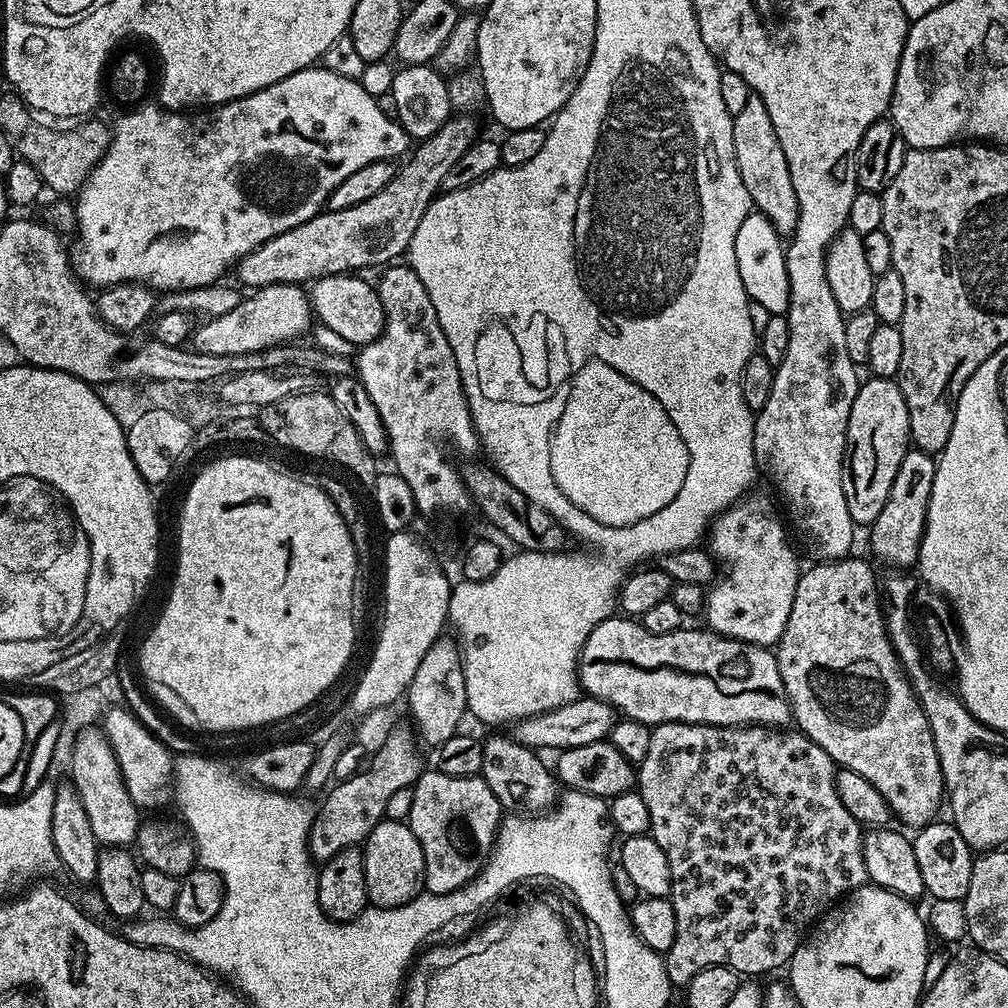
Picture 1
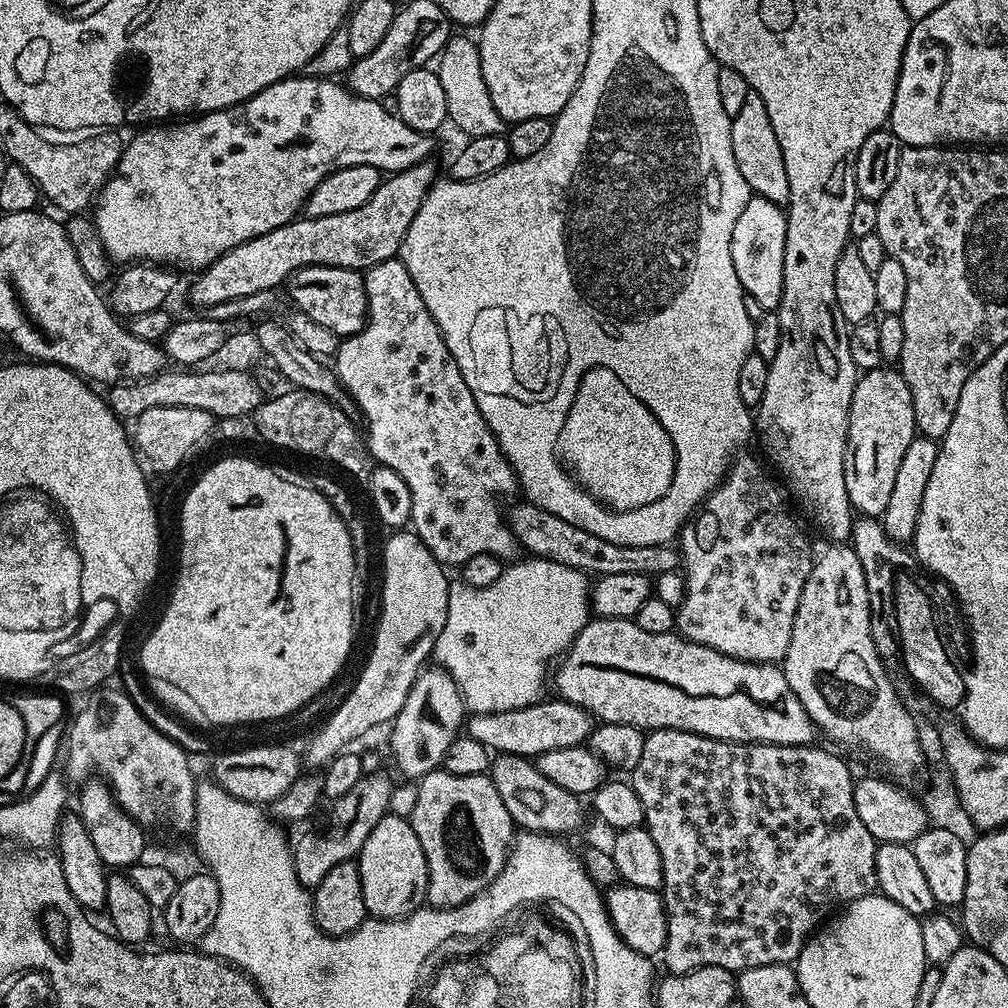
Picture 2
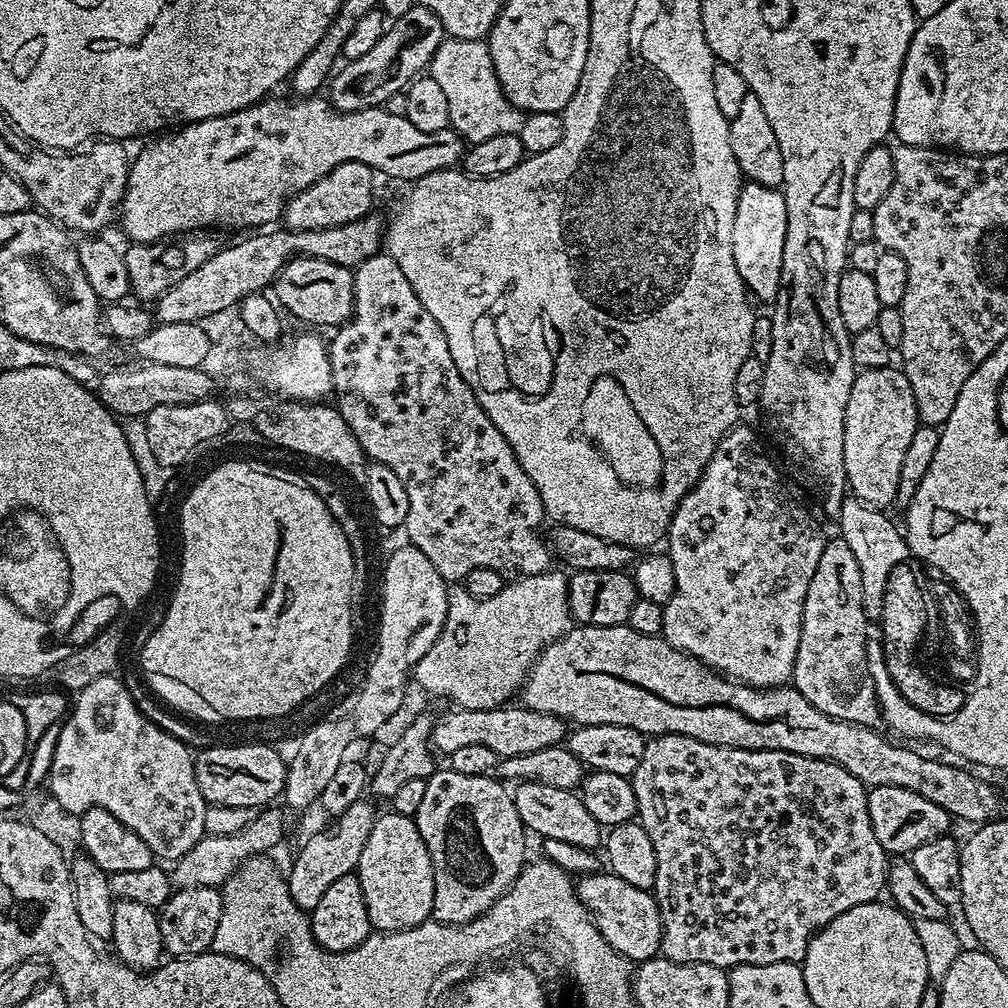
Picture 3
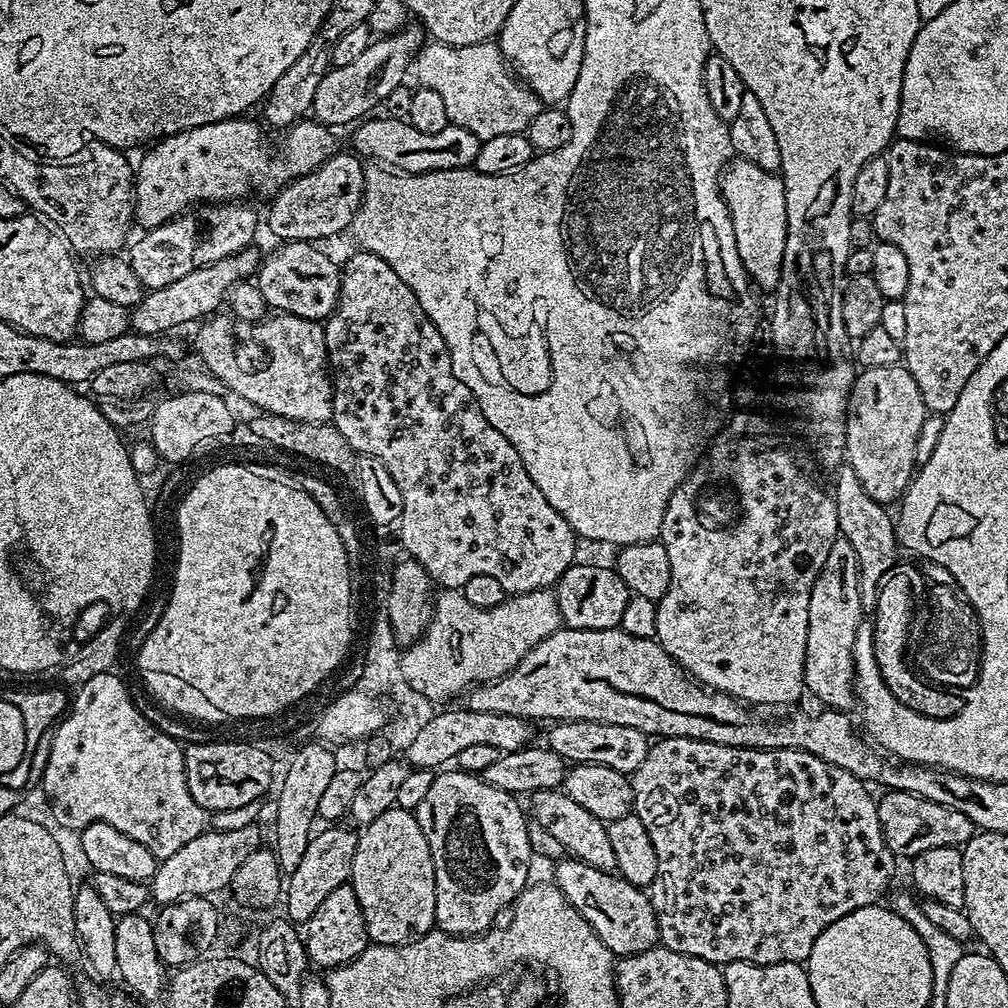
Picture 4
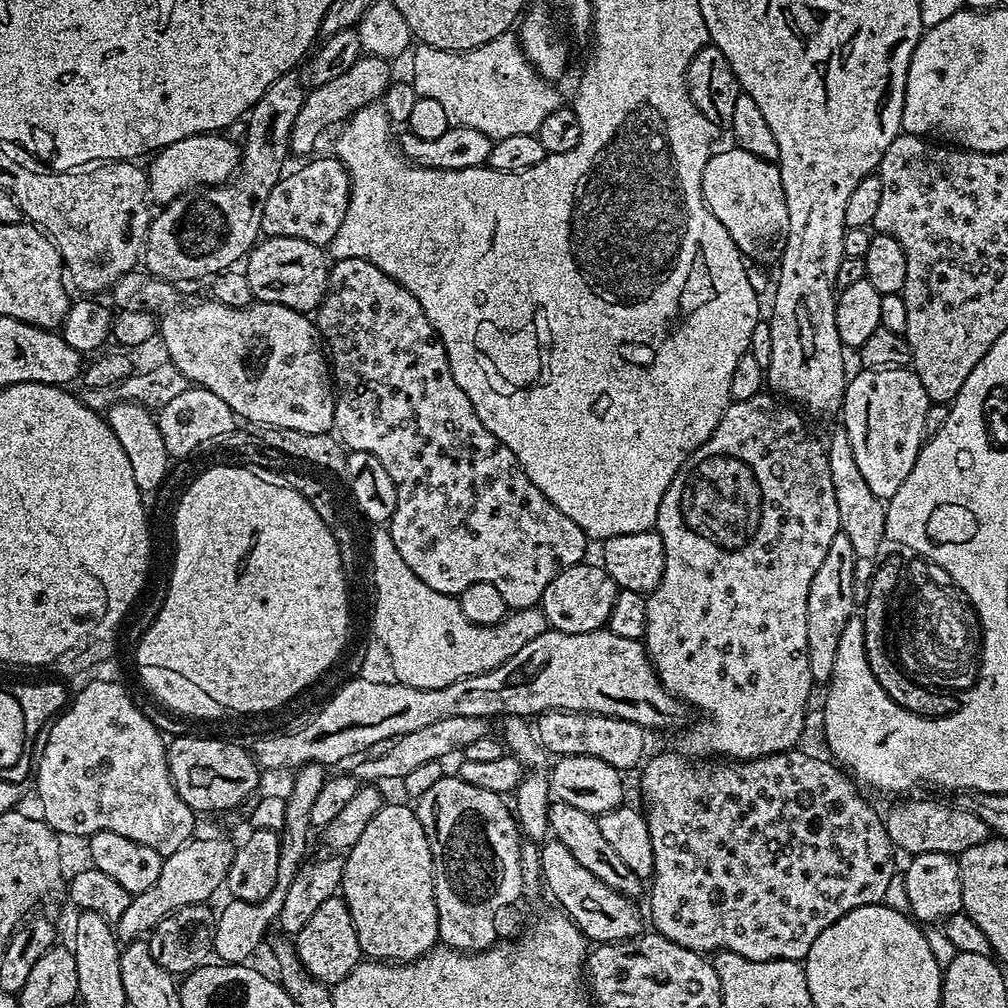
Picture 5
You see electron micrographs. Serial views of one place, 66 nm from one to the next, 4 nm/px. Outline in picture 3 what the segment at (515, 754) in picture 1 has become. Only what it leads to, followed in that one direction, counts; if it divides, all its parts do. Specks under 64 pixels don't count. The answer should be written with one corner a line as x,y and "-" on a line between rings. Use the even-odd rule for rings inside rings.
526,780
515,785
514,799
518,806
518,818
522,818
529,833
537,832
544,840
557,839
573,846
595,850
601,847
602,826
596,821
594,814
586,810
583,799
573,789
542,786
542,782

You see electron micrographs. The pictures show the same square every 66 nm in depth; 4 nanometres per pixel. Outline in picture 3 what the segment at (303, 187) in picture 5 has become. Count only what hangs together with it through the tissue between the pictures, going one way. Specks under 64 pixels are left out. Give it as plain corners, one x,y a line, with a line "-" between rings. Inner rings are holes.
357,160
342,162
342,166
334,166
330,174
318,178
306,190
294,194
284,208
282,224
287,231
326,230
330,226
342,226
346,222
361,220
373,211
372,191
376,188
377,177
374,169

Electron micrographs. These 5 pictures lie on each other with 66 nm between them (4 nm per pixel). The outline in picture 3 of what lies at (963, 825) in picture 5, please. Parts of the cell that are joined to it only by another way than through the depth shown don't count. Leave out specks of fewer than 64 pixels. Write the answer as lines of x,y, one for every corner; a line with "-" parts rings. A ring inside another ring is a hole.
878,786
868,788
868,809
870,824
874,826
874,834
878,842
882,842
884,851
896,858
907,857
918,846
926,842
934,842
934,838
949,835
953,817
948,815
942,806
930,802
930,798
922,798
922,794
914,794
914,790
906,790
902,786

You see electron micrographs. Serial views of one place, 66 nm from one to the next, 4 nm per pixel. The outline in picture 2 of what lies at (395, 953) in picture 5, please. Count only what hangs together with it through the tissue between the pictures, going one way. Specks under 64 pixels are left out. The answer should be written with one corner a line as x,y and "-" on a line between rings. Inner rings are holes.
387,815
370,830
366,846
358,857
362,878
362,898
366,902
369,917
382,920
399,920
416,911
428,898
428,867
426,854
422,854
422,842
414,834
411,819

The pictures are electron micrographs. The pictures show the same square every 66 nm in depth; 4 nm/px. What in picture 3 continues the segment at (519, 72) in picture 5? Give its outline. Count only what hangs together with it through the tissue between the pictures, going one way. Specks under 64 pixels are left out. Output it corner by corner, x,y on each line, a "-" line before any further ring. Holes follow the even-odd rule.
446,38
432,56
430,75
444,91
450,110
450,127
469,145
486,142
498,134
519,134
525,113
506,98
484,40

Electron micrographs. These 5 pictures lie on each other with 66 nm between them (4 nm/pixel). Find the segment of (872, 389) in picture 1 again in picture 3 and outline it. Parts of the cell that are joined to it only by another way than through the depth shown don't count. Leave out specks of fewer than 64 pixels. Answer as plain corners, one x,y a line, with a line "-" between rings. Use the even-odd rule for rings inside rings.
896,366
865,368
857,375
850,390
850,402
846,402
844,423
844,479
857,499
881,510
888,510
896,504
902,462
906,459
906,449
910,446
910,438
914,438
917,427
914,390
910,390
910,382
903,370

